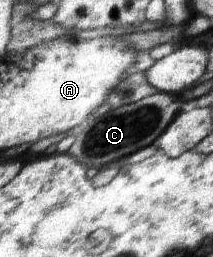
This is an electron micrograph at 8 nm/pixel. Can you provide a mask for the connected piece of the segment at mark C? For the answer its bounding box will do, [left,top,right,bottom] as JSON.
[67,91,183,169]

